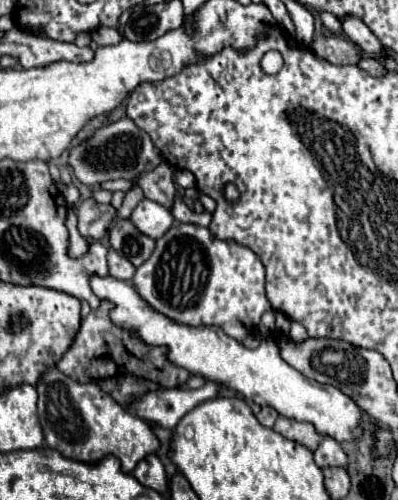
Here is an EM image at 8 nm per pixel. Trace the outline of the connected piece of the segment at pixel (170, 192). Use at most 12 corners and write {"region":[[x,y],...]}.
{"region":[[167,162],[147,176],[137,186],[145,198],[173,208],[175,172]]}

